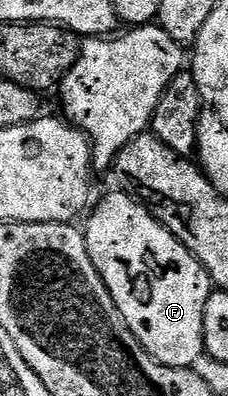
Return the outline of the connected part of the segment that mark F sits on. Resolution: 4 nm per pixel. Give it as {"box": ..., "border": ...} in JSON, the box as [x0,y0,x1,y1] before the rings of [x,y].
{"box":[84,192,211,369],"border":[[[128,192],[109,193],[97,206],[92,206],[88,214],[89,226],[84,226],[87,251],[95,271],[103,279],[111,299],[115,299],[127,327],[135,339],[160,365],[172,369],[187,369],[205,353],[203,335],[203,311],[211,292],[209,277],[203,273],[198,261],[193,259],[191,251],[177,241],[176,235],[164,229],[154,219],[153,214],[134,199]]]}

